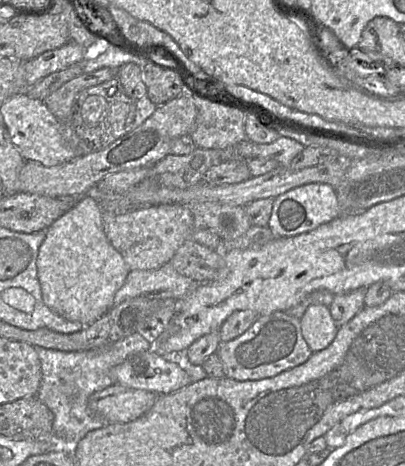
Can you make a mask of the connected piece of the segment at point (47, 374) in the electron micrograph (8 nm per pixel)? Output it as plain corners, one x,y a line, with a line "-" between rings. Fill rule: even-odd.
134,333
112,344
83,351
64,352
34,346
41,363
41,384
38,399
54,414
54,436
66,446
73,446
87,433
107,424
88,407
89,397
114,384
111,370
128,356
152,349
139,333

